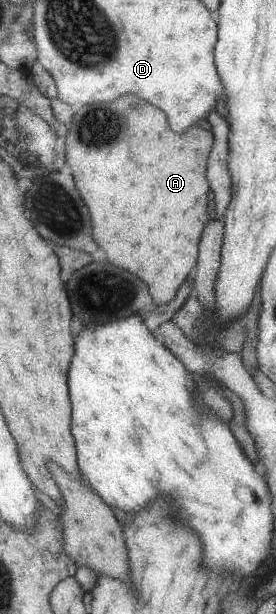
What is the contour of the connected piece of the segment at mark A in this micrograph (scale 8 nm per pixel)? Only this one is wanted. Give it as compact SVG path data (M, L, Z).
M129 93L129 95L119 97L119 99L111 101L111 103L89 104L76 109L73 125L69 126L71 133L69 133L69 137L66 137L65 160L69 159L75 183L79 187L79 191L83 193L83 199L87 201L87 205L91 205L91 213L93 213L93 221L95 221L95 239L99 243L103 243L103 249L107 251L111 263L121 265L123 269L135 273L137 277L147 283L157 305L171 303L177 297L177 293L179 293L183 283L187 281L187 278L192 275L199 264L201 235L203 235L203 229L205 229L207 221L211 219L209 217L209 191L211 191L211 185L209 185L209 179L207 179L207 165L209 165L207 159L211 157L211 151L215 147L216 139L213 132L211 133L209 129L205 129L205 127L201 127L198 124L193 125L183 135L179 135L171 128L167 117L155 105L151 105L151 103L143 101L143 99L139 99L137 95Z

